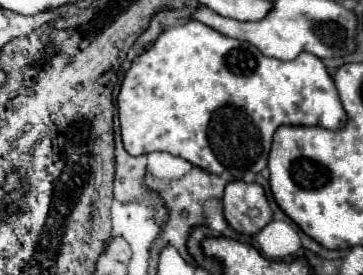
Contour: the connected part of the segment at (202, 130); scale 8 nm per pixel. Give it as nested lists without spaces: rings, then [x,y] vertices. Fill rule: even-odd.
[[[188,21],[180,27],[164,27],[150,49],[132,61],[118,93],[118,119],[122,143],[130,155],[166,151],[184,157],[204,171],[216,175],[228,171],[234,179],[242,179],[244,171],[260,173],[266,167],[272,135],[280,125],[320,125],[324,129],[340,129],[346,123],[346,113],[320,57],[308,51],[302,51],[292,61],[266,57],[246,41],[224,37],[198,21]],[[306,91],[322,93],[312,97],[308,111],[302,109]]]

